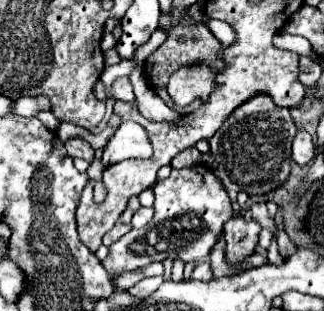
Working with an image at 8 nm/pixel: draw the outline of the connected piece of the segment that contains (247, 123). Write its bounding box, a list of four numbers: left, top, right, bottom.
[208,94,296,202]

